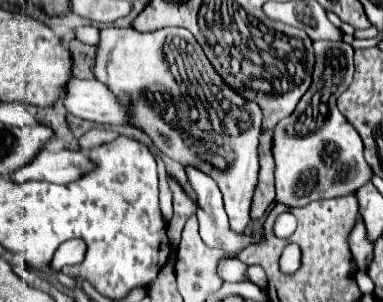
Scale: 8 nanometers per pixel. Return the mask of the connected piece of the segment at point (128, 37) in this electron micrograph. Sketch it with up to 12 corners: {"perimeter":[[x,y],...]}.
{"perimeter":[[99,30],[93,76],[171,160],[209,174],[231,230],[257,184],[261,112],[213,136],[189,118],[167,30]]}

